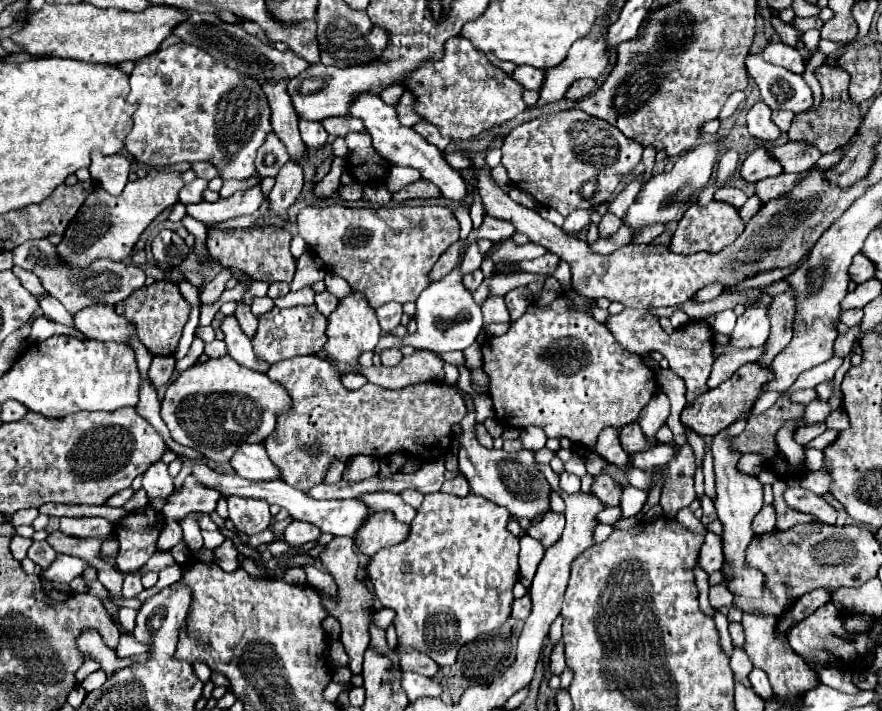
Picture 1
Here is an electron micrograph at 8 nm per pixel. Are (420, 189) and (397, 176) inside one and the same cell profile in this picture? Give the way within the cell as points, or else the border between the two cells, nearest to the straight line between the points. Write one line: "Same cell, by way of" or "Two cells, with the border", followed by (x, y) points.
Two cells, with the border (392, 194), (421, 179)

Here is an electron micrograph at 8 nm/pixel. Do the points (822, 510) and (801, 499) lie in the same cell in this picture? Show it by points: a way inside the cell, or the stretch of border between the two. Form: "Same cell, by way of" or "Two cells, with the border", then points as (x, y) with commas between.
Same cell, by way of (812, 506)

